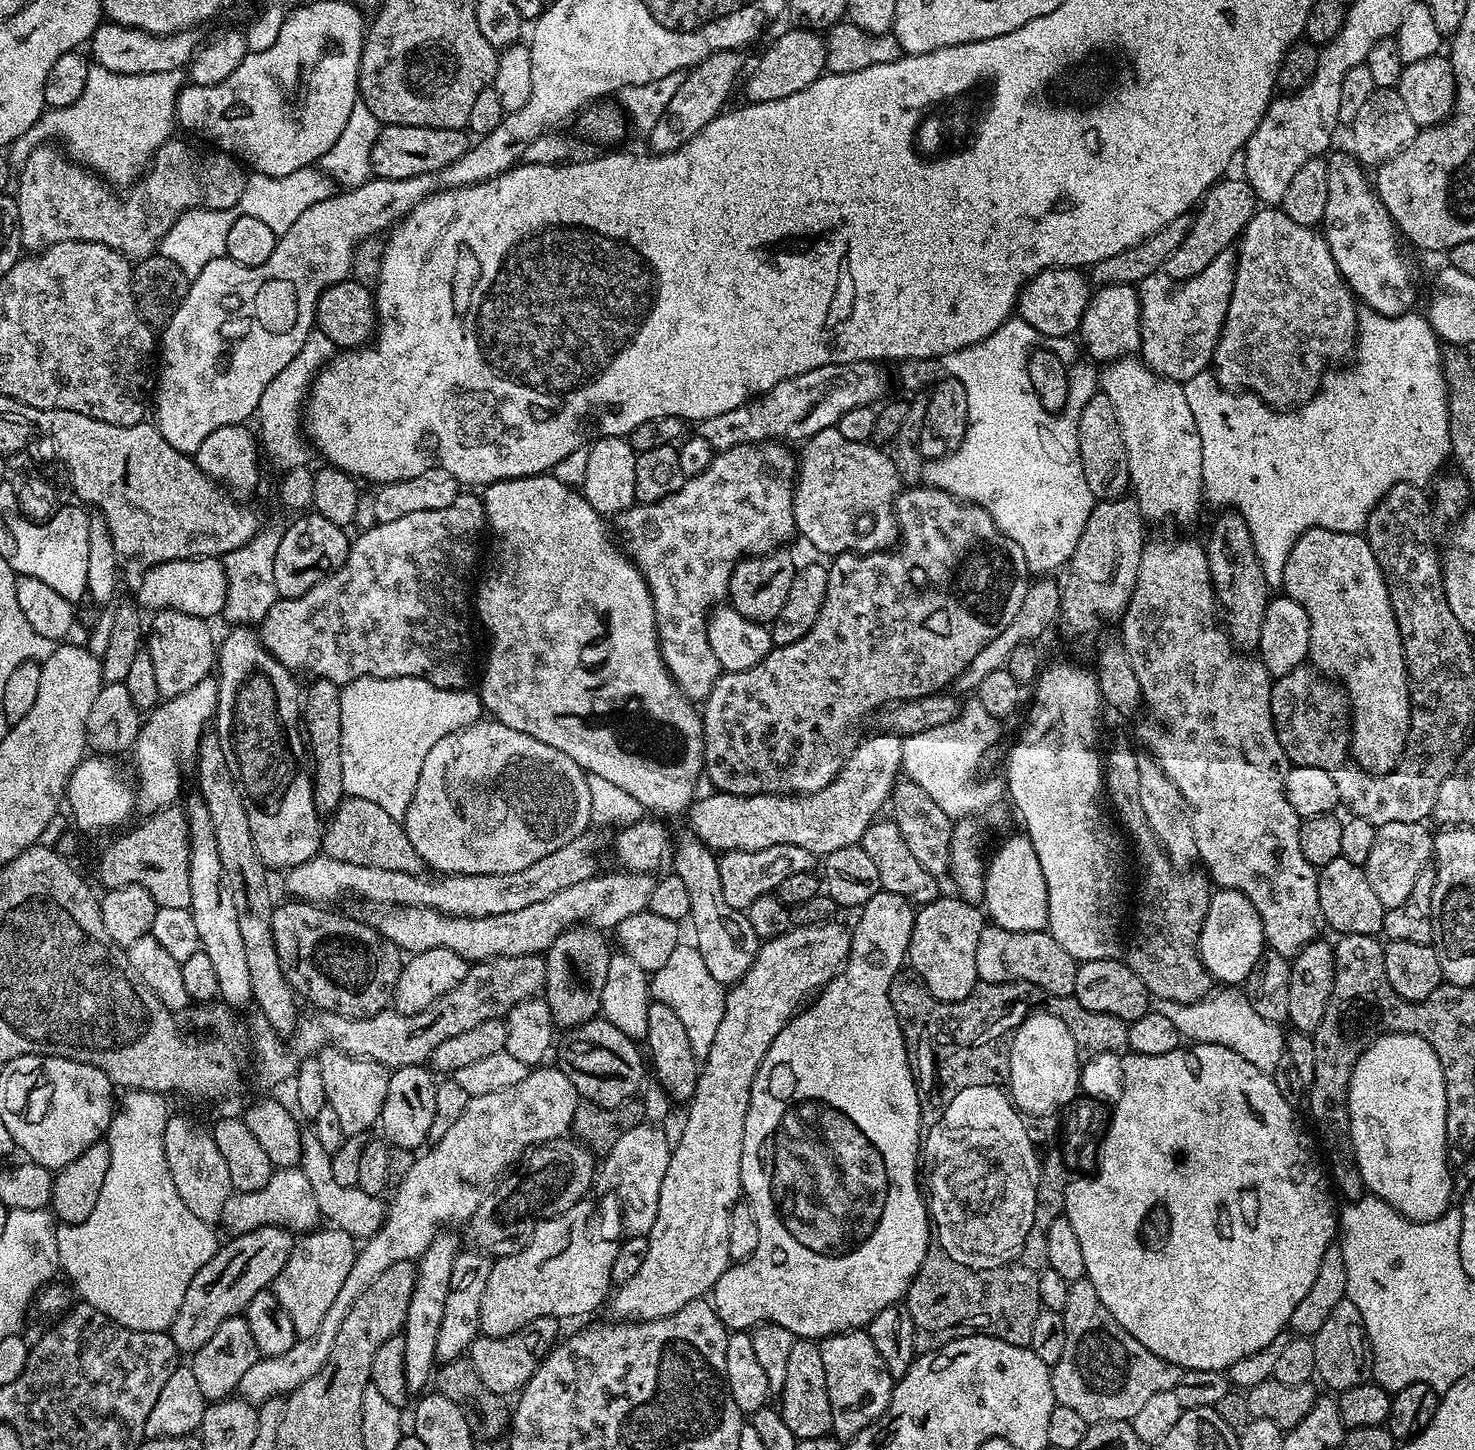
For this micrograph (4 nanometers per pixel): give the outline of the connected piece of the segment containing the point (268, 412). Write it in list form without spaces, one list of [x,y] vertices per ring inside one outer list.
[[[312,329],[306,336],[301,350],[294,356],[294,360],[266,386],[265,393],[262,394],[256,415],[257,422],[260,422],[258,436],[267,463],[269,460],[278,474],[307,467],[311,463],[309,460],[312,448],[305,440],[302,429],[307,391],[317,372],[332,359],[335,352],[335,344],[330,342],[330,338],[327,338],[320,329]]]

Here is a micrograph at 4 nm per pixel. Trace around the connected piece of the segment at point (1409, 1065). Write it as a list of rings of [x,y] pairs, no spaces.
[[[1387,1032],[1385,1036],[1376,1039],[1360,1055],[1348,1083],[1348,1133],[1352,1135],[1352,1153],[1356,1155],[1356,1165],[1360,1171],[1360,1177],[1365,1189],[1371,1195],[1382,1198],[1390,1206],[1394,1206],[1396,1210],[1401,1212],[1407,1220],[1415,1220],[1416,1222],[1436,1220],[1442,1213],[1453,1207],[1452,1172],[1448,1169],[1450,1145],[1446,1134],[1446,1078],[1442,1070],[1442,1062],[1438,1058],[1438,1054],[1430,1046],[1430,1042],[1426,1042],[1426,1038],[1409,1032]]]

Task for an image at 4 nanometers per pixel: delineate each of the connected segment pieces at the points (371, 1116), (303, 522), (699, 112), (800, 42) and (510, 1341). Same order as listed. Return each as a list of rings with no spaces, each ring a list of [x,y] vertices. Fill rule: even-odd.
[[[331,1046],[323,1049],[318,1059],[322,1066],[322,1078],[326,1081],[328,1104],[338,1113],[345,1137],[367,1133],[367,1128],[379,1121],[382,1102],[386,1102],[390,1069],[377,1060],[351,1056]]]
[[[300,514],[296,521],[289,523],[282,534],[278,554],[274,559],[274,577],[277,594],[280,598],[293,600],[306,590],[318,586],[330,574],[334,574],[348,557],[349,533],[326,518],[317,514]]]
[[[740,50],[715,52],[710,58],[684,72],[682,86],[678,86],[674,98],[670,98],[666,110],[662,110],[662,118],[658,118],[658,122],[654,122],[654,126],[646,134],[646,140],[652,147],[649,149],[653,153],[673,152],[686,146],[686,142],[690,142],[694,134],[698,134],[715,116],[725,111],[727,104],[724,103],[727,102],[740,71],[741,76],[745,71],[744,55]]]
[[[789,27],[789,32],[784,32],[764,53],[760,56],[760,61],[756,64],[756,69],[748,76],[748,97],[754,104],[762,102],[778,102],[778,98],[790,98],[790,94],[798,94],[798,90],[806,90],[810,82],[814,82],[818,77],[825,75],[826,50],[824,49],[824,37],[819,31],[807,28]]]
[[[554,1316],[534,1318],[526,1327],[520,1328],[509,1336],[479,1335],[466,1353],[467,1360],[472,1363],[478,1378],[486,1385],[486,1390],[505,1398],[512,1398],[525,1388],[528,1379],[557,1343],[561,1321]],[[512,1396],[512,1397],[511,1397]]]

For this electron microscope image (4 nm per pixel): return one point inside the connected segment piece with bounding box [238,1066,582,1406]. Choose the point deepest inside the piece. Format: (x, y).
(449, 1182)

